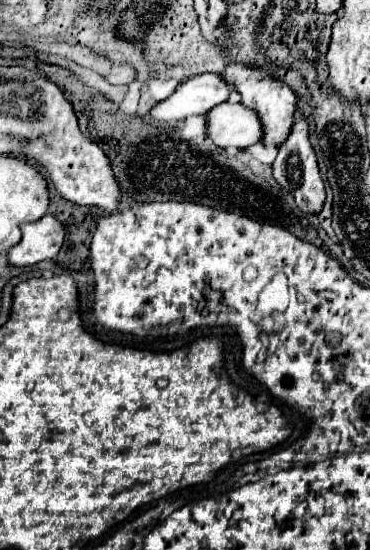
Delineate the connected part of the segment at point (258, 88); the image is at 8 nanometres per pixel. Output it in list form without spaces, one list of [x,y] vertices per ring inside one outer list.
[[[230,62],[222,74],[224,80],[230,80],[230,84],[234,84],[234,90],[240,94],[240,104],[244,108],[250,108],[258,114],[260,122],[262,122],[262,132],[264,132],[264,138],[262,138],[262,144],[264,146],[278,146],[278,144],[284,144],[286,142],[286,134],[290,134],[290,128],[294,124],[294,112],[296,112],[296,96],[294,92],[282,84],[280,80],[274,80],[272,76],[268,76],[266,72],[258,72],[258,70],[252,70],[244,64],[238,64],[238,62]]]

